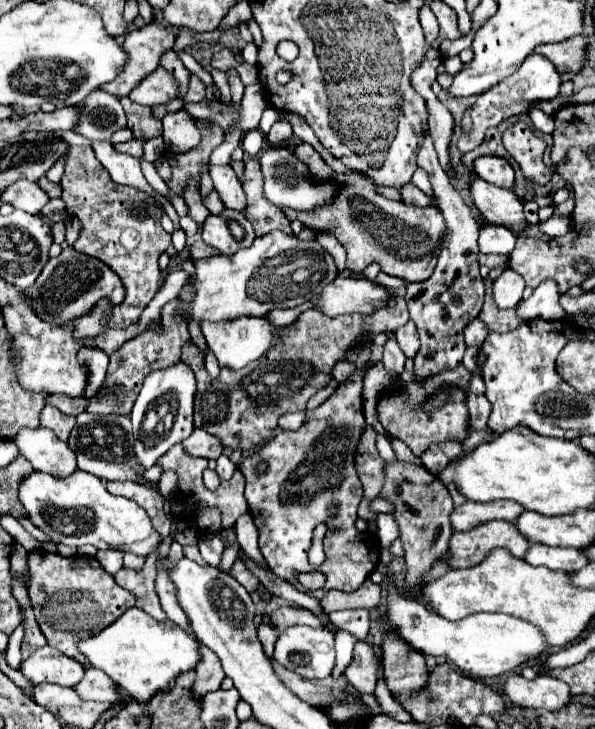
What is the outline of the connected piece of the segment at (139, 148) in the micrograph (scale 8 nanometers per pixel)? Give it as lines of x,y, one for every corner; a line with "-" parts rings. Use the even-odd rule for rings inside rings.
130,139
128,143
118,143
114,145
114,149
122,153
130,153
132,157
140,159
144,155
144,139

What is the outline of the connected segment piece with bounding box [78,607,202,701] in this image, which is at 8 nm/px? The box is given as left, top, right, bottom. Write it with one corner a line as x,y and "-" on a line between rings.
130,607
102,633
80,641
78,649
90,659
92,667
102,669
136,701
148,701
158,693
170,691
176,677
184,671
196,669
202,659
198,643
192,635
188,635
174,621
156,621
138,607

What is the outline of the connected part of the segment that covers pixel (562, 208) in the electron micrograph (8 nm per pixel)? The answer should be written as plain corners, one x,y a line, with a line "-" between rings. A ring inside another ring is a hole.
566,185
566,188
570,191
569,199
559,205
556,205
554,210
554,213
562,216
570,216
575,206
573,188
571,185

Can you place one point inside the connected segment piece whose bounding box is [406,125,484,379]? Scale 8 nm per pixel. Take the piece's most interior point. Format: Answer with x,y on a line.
442,306

